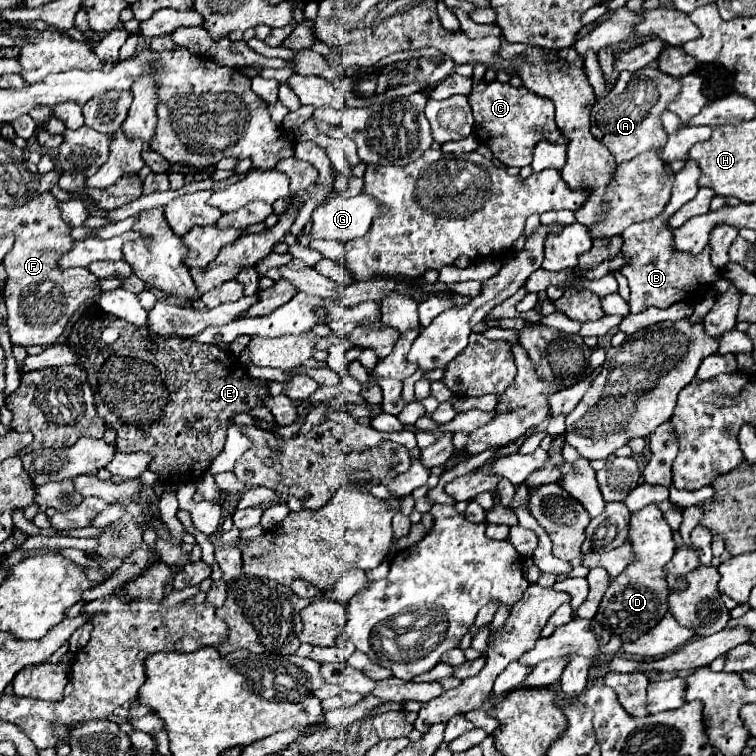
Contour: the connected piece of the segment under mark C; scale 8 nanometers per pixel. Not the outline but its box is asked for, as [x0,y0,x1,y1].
[469,80,565,168]

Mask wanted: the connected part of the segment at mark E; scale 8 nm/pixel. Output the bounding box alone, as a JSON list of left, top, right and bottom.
[58,306,269,484]

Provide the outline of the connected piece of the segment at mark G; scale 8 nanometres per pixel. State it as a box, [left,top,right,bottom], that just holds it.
[311,194,381,242]

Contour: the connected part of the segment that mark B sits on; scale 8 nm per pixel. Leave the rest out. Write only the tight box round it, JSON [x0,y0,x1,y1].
[619,160,723,314]

